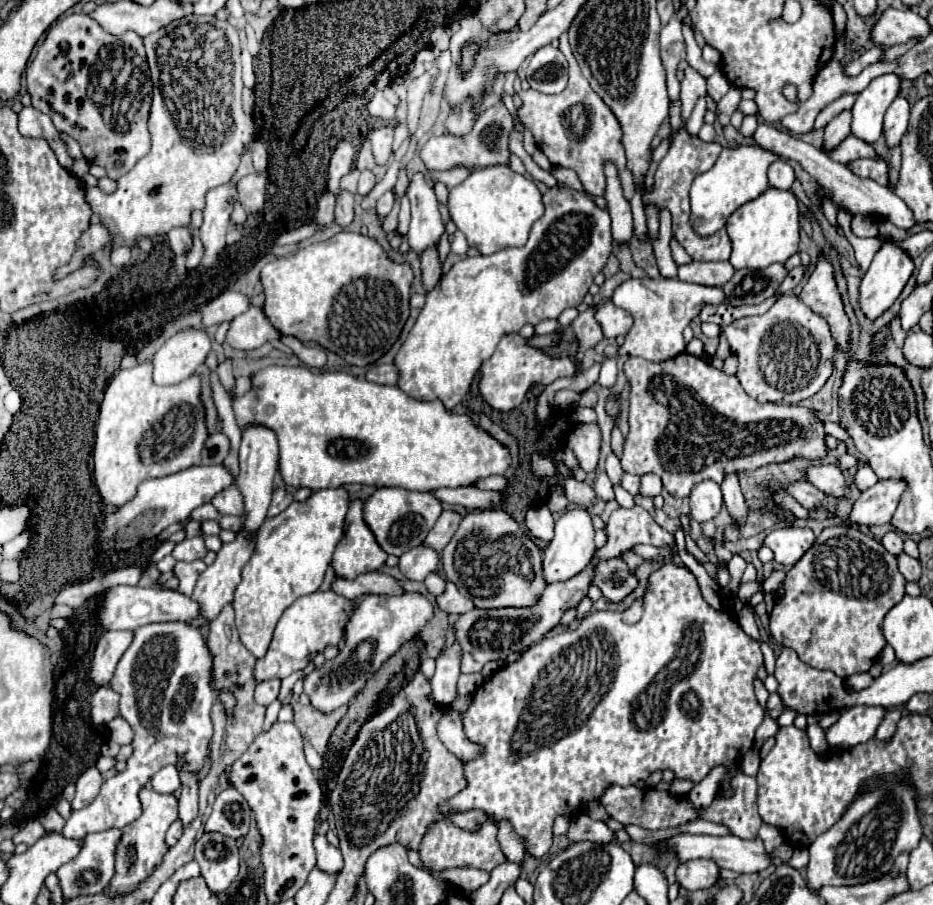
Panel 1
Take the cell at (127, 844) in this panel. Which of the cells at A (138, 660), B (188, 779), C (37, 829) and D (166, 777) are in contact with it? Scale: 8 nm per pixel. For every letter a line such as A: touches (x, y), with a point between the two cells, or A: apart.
A: touches (141, 807)
B: touches (177, 807)
C: apart
D: touches (160, 792)

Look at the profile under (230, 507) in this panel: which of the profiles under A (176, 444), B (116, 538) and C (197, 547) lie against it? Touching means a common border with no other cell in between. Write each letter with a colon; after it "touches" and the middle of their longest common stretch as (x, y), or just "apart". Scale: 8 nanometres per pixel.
A: apart
B: touches (222, 490)
C: apart

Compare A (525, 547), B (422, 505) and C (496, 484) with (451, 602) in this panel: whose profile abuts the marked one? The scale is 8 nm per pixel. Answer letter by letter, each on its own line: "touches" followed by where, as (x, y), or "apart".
A: touches (462, 594)
B: apart
C: apart

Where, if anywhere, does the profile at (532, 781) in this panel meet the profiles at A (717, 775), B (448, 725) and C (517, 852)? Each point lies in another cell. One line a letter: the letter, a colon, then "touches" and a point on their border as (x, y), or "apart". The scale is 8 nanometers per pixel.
A: touches (714, 766)
B: touches (471, 740)
C: touches (514, 829)

